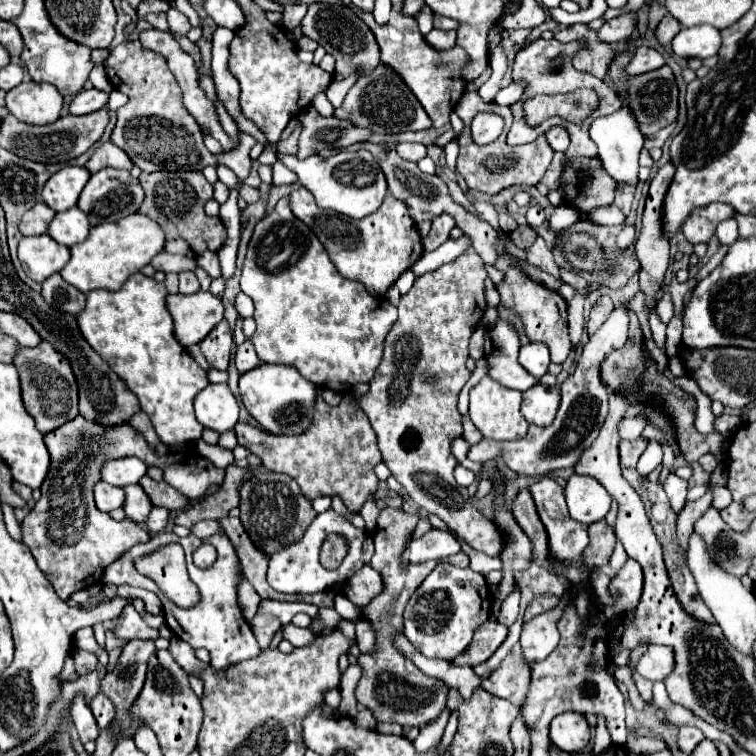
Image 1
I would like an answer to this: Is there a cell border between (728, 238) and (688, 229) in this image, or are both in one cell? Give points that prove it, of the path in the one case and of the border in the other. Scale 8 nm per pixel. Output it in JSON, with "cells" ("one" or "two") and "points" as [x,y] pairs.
{"cells":"two","points":[[716,236],[717,226],[721,222],[724,222],[725,220],[730,220],[731,218],[734,218]]}

